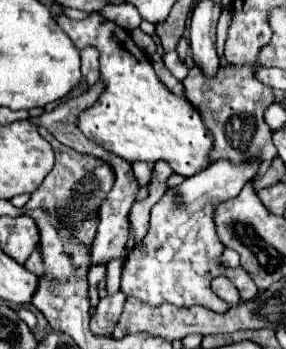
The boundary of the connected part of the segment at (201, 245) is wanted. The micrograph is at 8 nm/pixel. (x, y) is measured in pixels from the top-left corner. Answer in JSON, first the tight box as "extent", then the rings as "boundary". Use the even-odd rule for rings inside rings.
{"extent":[120,161,260,313],"boundary":[[[216,161],[200,173],[188,177],[178,187],[168,189],[150,211],[148,233],[126,257],[120,291],[126,297],[140,299],[150,307],[160,307],[164,303],[176,307],[204,305],[216,313],[225,313],[229,307],[210,289],[210,281],[218,275],[224,275],[242,294],[242,301],[250,301],[256,295],[254,281],[246,277],[246,271],[242,267],[224,267],[220,263],[222,243],[216,235],[212,211],[218,203],[236,197],[244,183],[252,181],[258,163],[260,161],[252,161],[248,165],[232,165],[230,161]]]}

